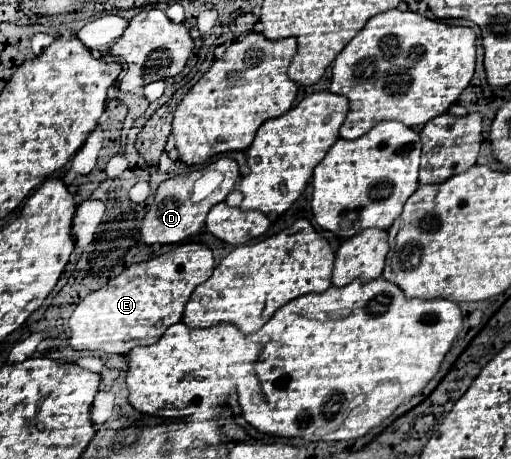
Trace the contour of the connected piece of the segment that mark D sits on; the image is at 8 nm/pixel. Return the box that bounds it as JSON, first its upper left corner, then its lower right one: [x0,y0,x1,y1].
[141,157,241,245]

